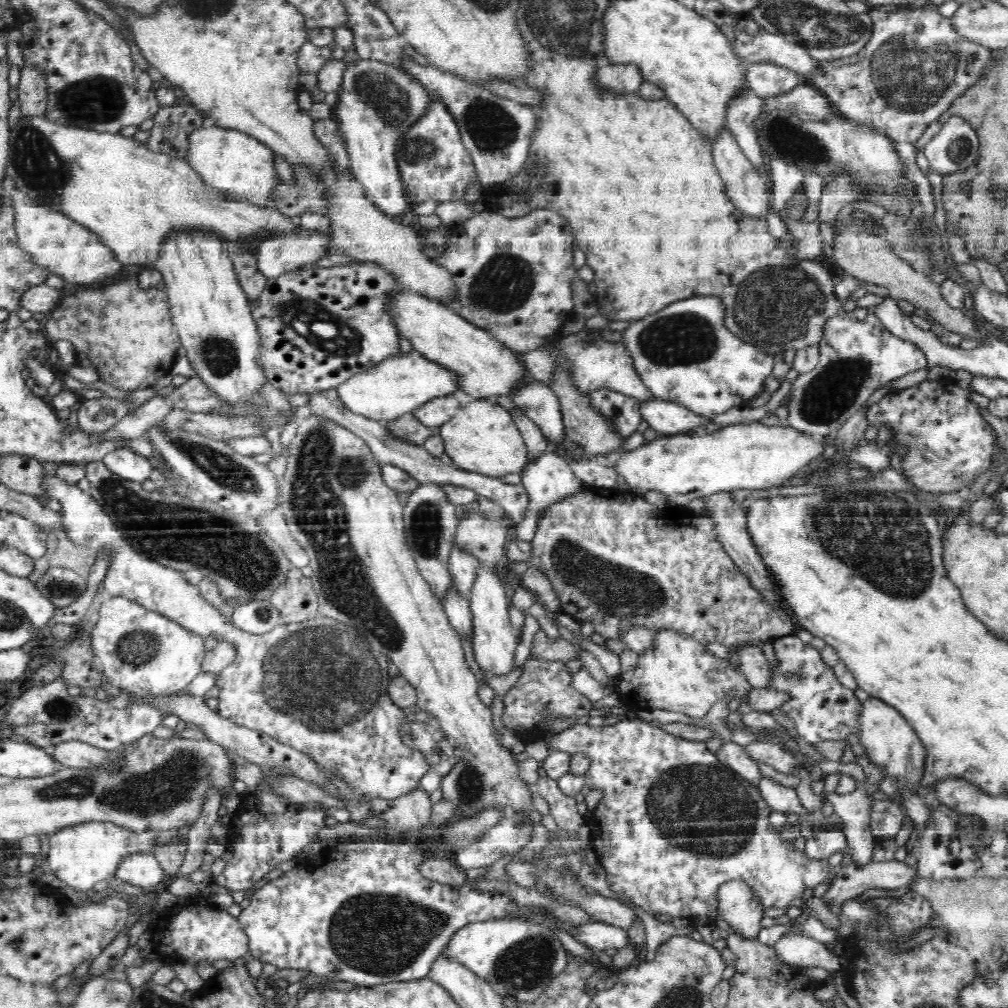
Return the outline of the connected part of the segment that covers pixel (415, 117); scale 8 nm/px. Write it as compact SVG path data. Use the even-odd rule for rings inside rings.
M378 59L358 60L344 72L338 89L336 123L350 159L352 174L364 188L371 202L387 216L408 216L404 198L401 168L398 164L399 144L406 132L422 119L430 107L427 88L411 73Z

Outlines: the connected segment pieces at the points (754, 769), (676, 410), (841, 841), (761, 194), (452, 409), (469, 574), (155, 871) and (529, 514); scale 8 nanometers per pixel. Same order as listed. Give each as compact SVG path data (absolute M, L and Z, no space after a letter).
M735 741L723 742L717 753L717 758L726 764L735 773L741 774L746 780L750 780L754 787L759 788L761 773L757 762L745 752L744 747Z
M661 399L640 401L640 415L650 427L663 436L692 434L698 426L713 422L678 403Z
M828 827L818 831L805 842L804 852L810 859L828 859L834 852L846 850L847 840L840 827Z
M727 127L720 132L718 140L712 142L712 152L715 168L724 182L729 200L736 206L736 209L742 212L742 215L766 219L770 202L770 198L766 196L766 182L758 174L756 166L744 155L734 135L727 130Z
M450 395L430 400L430 402L422 404L413 412L416 419L420 420L420 423L424 426L438 428L441 424L449 422L460 409L460 402L454 395Z
M454 544L449 556L448 568L458 593L469 599L470 589L478 568L478 559L474 558L474 555L470 555L466 549Z
M140 851L129 854L117 866L116 882L122 880L139 886L146 895L153 894L167 883L164 870L151 851Z
M548 450L542 453L537 459L532 459L521 472L521 482L528 492L530 504L522 522L516 526L517 538L519 540L531 541L536 534L538 521L543 510L546 510L552 503L571 497L574 493L583 489L583 482L577 478L570 465L560 455Z

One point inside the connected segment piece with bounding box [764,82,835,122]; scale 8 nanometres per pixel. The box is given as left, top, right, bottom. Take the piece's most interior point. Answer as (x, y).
(807, 103)

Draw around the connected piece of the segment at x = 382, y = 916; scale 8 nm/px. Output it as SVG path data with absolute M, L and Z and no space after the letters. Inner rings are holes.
M367 833L363 838L340 844L334 852L334 860L312 872L306 868L294 868L286 872L282 878L275 878L270 885L258 889L250 905L237 918L249 938L248 954L263 963L274 964L278 969L304 969L310 972L310 976L326 976L329 980L343 980L355 986L371 987L388 981L424 978L453 934L474 921L518 917L535 923L534 918L542 916L588 948L611 952L628 945L629 932L618 925L591 920L580 928L567 928L563 922L549 914L516 905L507 894L492 894L475 889L456 891L451 885L430 880L418 871L422 862L424 854L420 852L420 846Z

